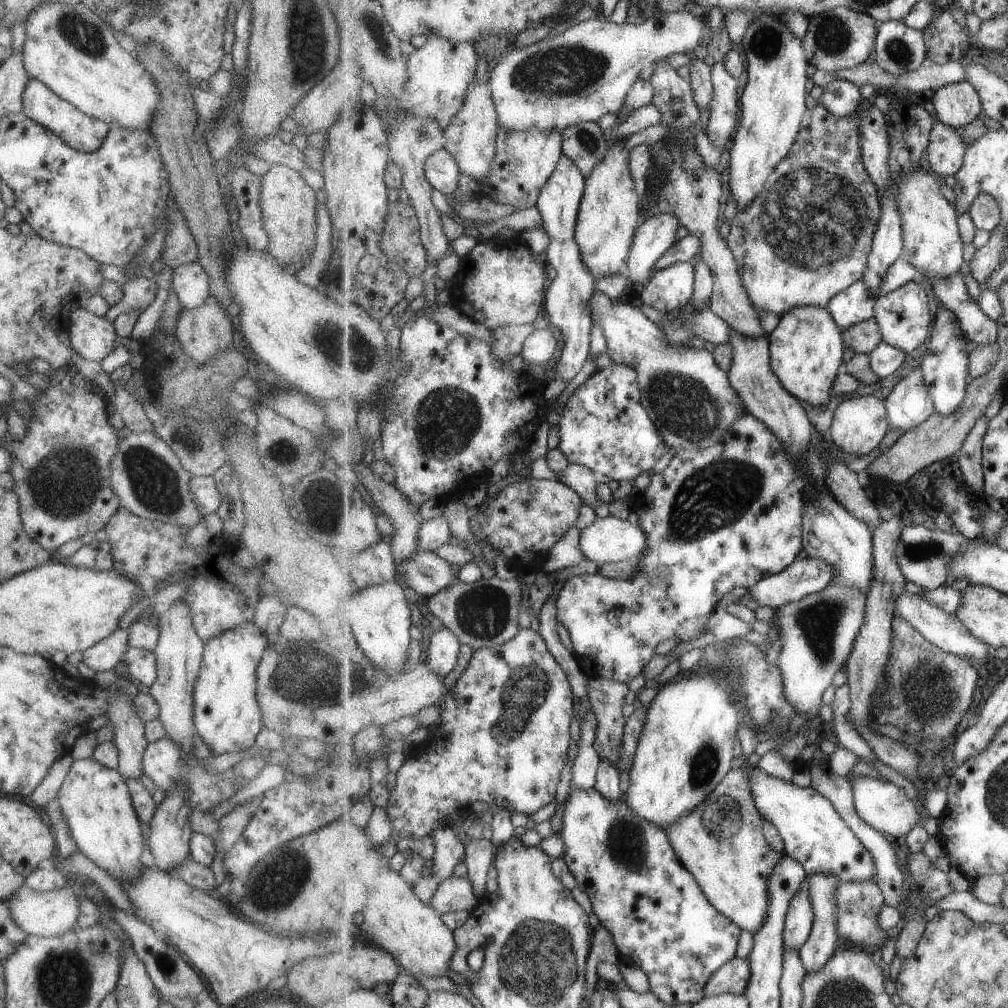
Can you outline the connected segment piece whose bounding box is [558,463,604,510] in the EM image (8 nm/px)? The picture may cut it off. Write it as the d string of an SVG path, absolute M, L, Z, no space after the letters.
M570 463L569 468L558 476L561 482L573 487L591 509L597 510L601 504L604 504L597 494L597 478L591 468Z

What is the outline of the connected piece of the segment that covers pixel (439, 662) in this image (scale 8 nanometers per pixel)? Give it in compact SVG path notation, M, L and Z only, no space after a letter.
M444 626L441 630L433 632L425 662L435 674L440 674L441 678L445 678L455 668L459 650L461 650L459 638Z

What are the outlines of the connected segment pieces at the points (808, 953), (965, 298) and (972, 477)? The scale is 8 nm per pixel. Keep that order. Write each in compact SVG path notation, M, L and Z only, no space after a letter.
M833 872L831 874L808 874L809 892L813 899L813 908L815 909L815 922L813 922L812 933L809 935L809 940L805 942L805 946L801 948L801 960L805 965L807 972L819 972L823 970L823 966L829 962L829 958L835 954L835 950L841 945L839 932L837 932L837 920L839 920L839 908L837 902L833 900L835 890L843 884Z
M959 270L949 278L935 278L931 283L940 306L945 306L957 314L965 336L974 344L998 342L998 322L991 320L978 304L969 296L964 274Z
M983 414L979 422L975 424L971 434L961 450L957 453L957 464L963 470L963 481L965 487L974 494L984 496L984 466L983 466L983 448L986 430L990 420Z

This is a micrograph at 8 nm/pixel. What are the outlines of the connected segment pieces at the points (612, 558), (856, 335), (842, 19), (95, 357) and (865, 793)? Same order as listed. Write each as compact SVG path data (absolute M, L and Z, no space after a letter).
M609 514L596 518L581 532L579 542L587 560L605 563L641 558L649 548L649 535L641 525Z
M871 317L855 326L844 329L846 348L856 353L870 354L884 341L877 317Z
M837 7L811 17L812 24L803 39L805 50L809 52L812 64L821 70L833 72L850 69L868 61L871 50L876 51L877 33L876 19L845 7Z
M84 306L71 313L67 332L72 350L85 360L99 363L115 346L113 323L97 317Z
M857 776L857 778L853 778L851 786L854 790L855 808L857 808L859 816L867 824L885 833L888 837L906 836L919 822L923 822L925 830L932 836L937 835L940 831L941 822L939 822L939 818L930 817L928 820L923 820L924 816L921 814L921 807L917 801L911 800L905 794L903 788L899 788L899 786L895 786L891 782L885 782L881 778L869 778L869 776Z

